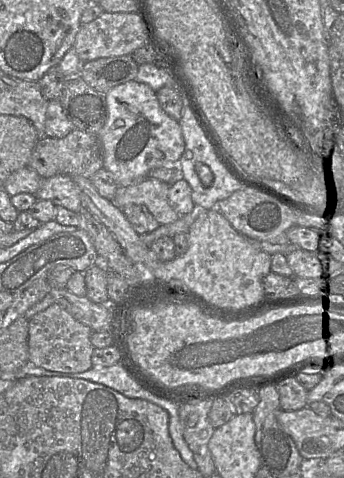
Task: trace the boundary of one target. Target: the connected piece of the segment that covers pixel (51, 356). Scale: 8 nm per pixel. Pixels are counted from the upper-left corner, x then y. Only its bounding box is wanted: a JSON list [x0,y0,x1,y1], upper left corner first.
[28,302,94,373]

